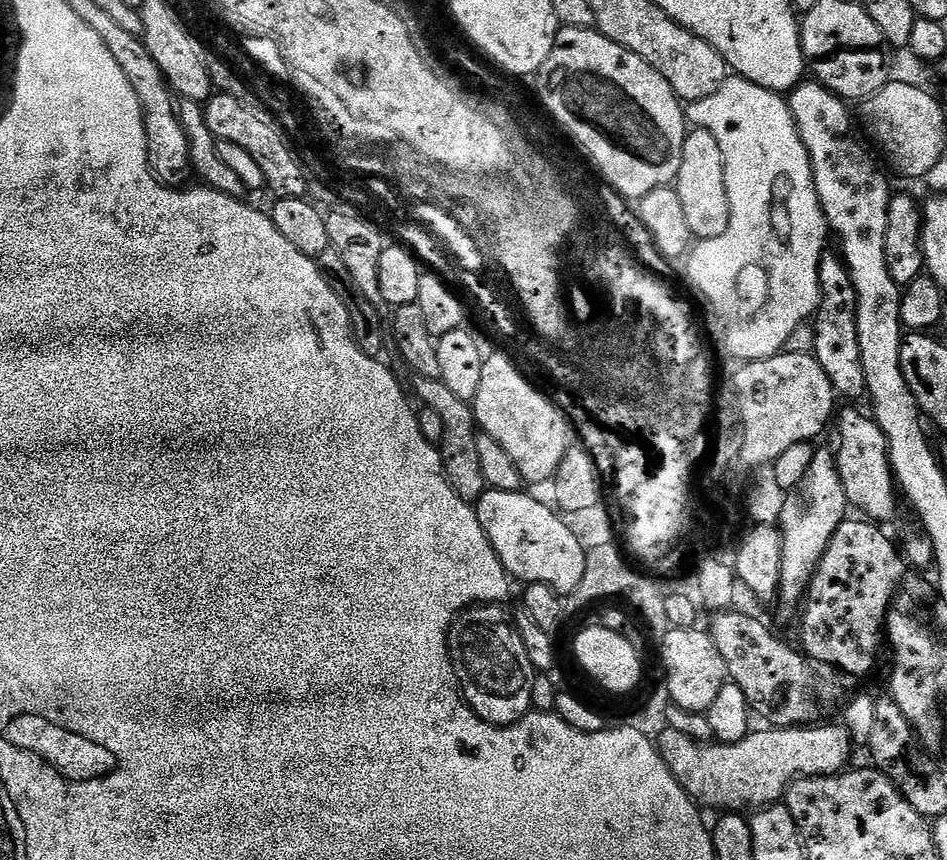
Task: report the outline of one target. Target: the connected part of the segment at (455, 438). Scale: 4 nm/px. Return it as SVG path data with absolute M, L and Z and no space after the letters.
M416 376L414 382L416 382L417 396L415 399L417 401L420 399L419 403L423 407L434 410L434 414L442 418L444 437L438 445L438 451L450 486L463 500L469 502L479 500L486 491L486 485L482 478L482 465L478 462L478 425L473 405L469 401L458 398L458 394L454 394L454 390L450 390L450 386L446 386L441 379Z

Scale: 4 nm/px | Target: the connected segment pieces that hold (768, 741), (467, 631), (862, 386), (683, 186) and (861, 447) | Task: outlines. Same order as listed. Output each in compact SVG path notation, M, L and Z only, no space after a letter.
M843 723L820 724L802 728L773 728L765 727L765 732L749 731L742 742L722 744L719 742L701 742L686 738L686 734L678 734L678 730L670 727L663 729L658 747L660 757L666 762L670 774L682 786L682 790L701 809L717 808L720 814L740 814L743 808L759 810L783 801L788 785L796 779L806 776L839 776L849 767L848 759L852 756L854 741Z
M473 606L457 616L450 633L456 681L468 705L481 720L497 726L519 724L532 708L534 669L526 642L500 606Z
M828 250L820 257L820 301L814 317L816 337L814 355L816 361L826 370L832 389L837 397L856 402L868 390L866 370L862 370L862 350L858 346L858 326L856 325L856 291L852 275L844 257L839 251Z
M692 128L685 135L682 146L682 166L676 175L674 187L678 198L682 198L682 211L686 213L686 223L690 225L692 235L697 241L713 240L718 238L718 234L726 234L726 226L730 226L730 202L726 194L726 174L722 162L722 149L718 147L718 141L714 139L714 134L710 134L710 130Z
M848 406L840 416L840 445L834 448L836 469L848 503L853 509L861 508L865 517L876 522L888 520L896 512L898 497L896 477L888 461L888 443L875 419L867 415L859 416L852 408L855 407Z

